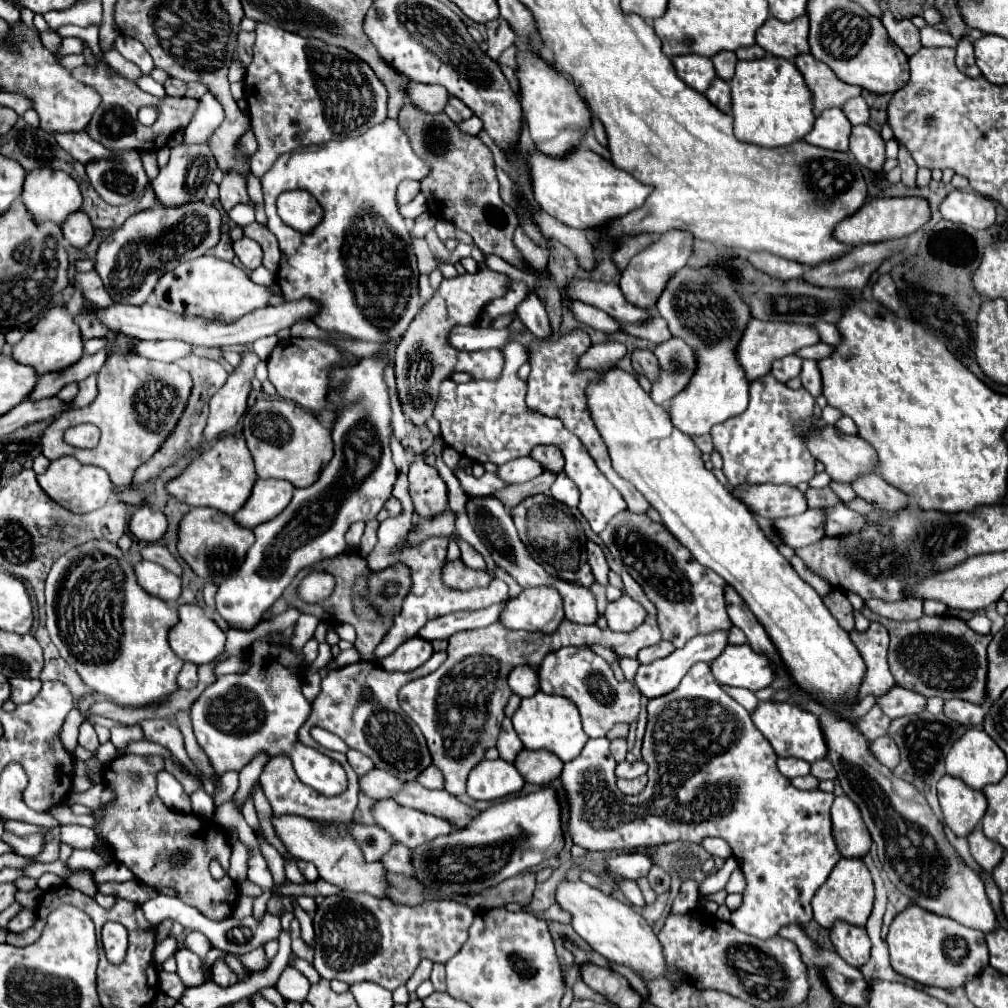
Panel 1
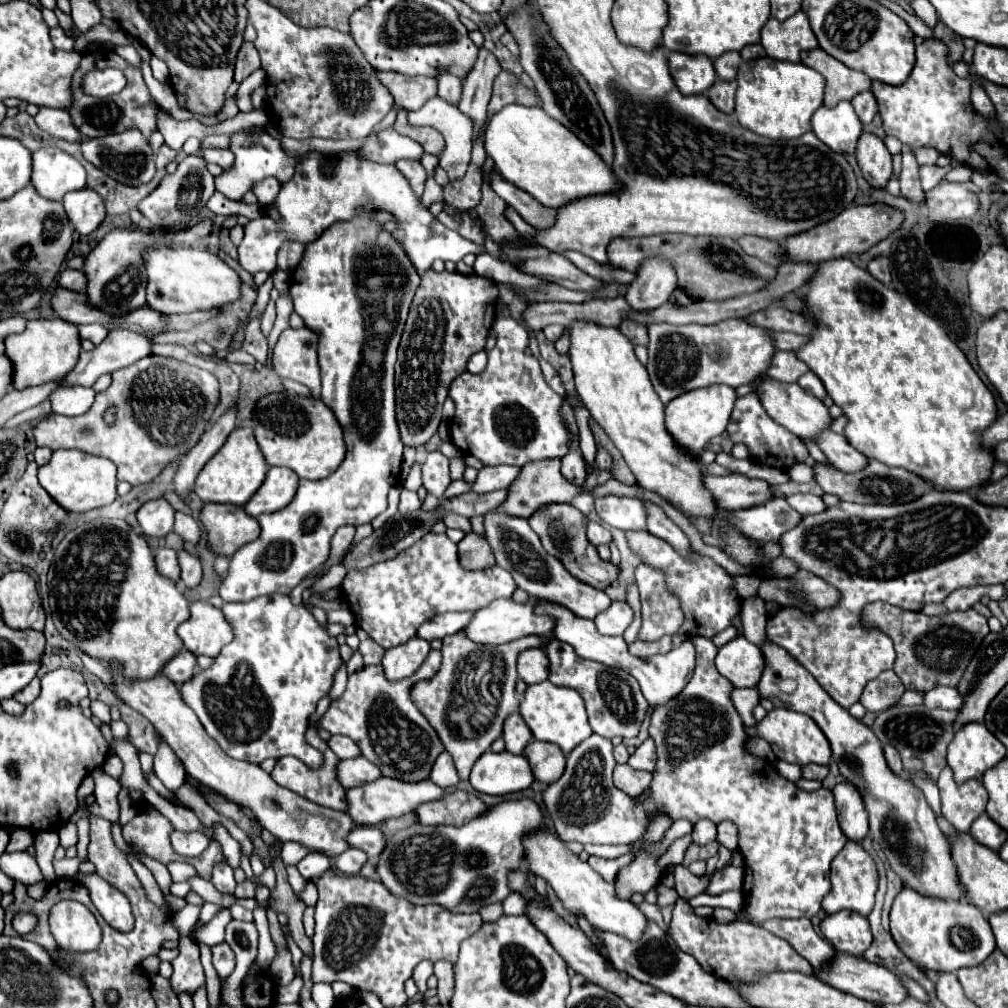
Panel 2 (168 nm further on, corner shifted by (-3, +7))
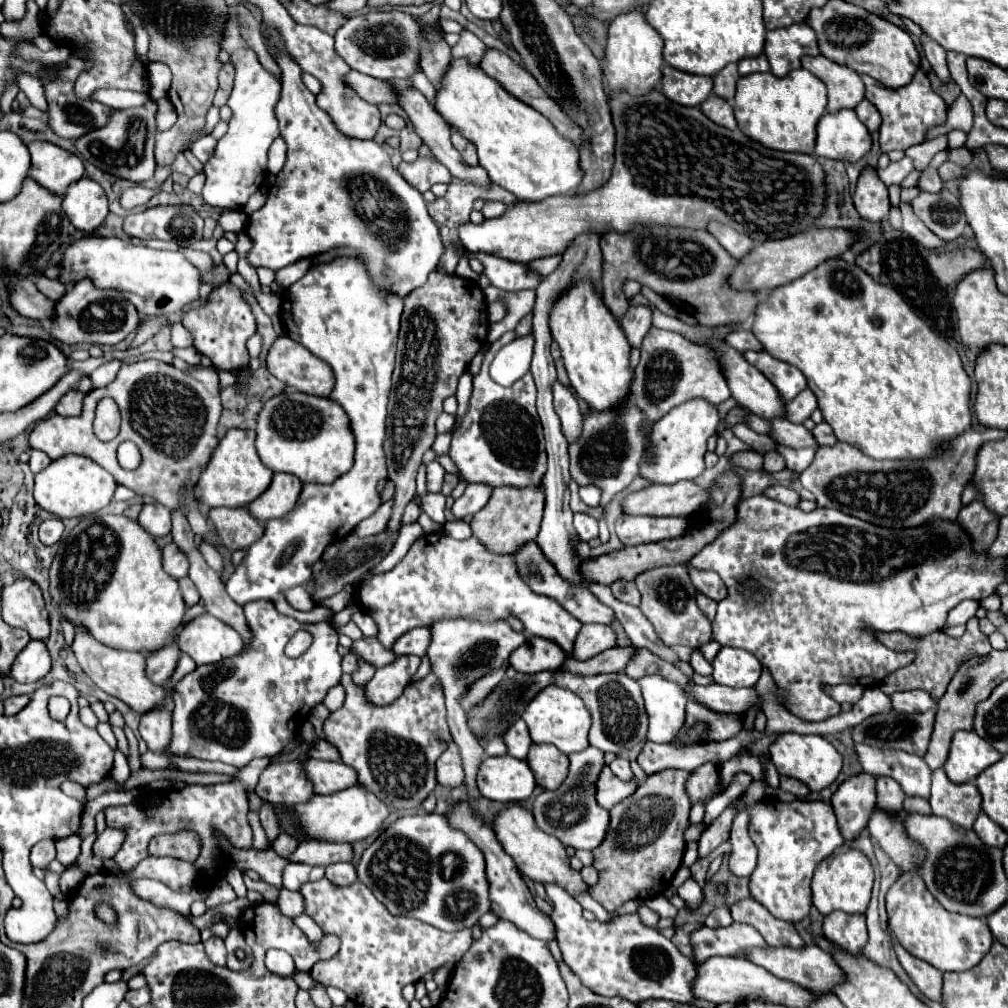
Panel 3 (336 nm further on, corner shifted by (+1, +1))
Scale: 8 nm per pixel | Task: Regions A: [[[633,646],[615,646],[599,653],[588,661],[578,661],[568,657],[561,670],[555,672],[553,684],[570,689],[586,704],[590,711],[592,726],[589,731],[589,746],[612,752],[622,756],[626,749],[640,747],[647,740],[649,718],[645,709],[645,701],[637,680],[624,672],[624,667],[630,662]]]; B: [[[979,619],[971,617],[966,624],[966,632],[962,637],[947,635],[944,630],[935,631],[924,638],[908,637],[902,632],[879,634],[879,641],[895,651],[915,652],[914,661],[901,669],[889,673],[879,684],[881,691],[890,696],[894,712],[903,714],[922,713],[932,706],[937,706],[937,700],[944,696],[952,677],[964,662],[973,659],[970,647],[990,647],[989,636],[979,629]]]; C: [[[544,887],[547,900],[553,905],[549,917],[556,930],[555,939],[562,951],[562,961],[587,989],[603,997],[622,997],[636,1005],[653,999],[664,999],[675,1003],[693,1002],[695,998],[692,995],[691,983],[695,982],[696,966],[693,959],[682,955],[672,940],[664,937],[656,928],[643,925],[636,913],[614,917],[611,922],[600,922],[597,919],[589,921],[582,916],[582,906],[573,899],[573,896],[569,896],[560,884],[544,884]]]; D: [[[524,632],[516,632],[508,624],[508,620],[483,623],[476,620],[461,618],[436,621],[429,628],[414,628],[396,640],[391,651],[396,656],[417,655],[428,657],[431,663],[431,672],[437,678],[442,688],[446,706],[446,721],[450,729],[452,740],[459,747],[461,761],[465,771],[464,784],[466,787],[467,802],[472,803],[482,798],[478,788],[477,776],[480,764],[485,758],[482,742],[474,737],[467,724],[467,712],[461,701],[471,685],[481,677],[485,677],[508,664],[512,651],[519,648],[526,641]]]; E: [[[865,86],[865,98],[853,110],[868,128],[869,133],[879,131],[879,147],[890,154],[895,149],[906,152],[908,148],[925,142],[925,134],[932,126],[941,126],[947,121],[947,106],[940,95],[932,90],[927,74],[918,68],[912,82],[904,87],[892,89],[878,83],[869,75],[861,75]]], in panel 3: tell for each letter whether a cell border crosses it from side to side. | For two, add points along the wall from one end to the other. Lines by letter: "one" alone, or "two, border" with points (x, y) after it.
A: two, border (560, 671), (578, 675), (622, 672)
B: two, border (890, 696), (894, 692), (917, 688), (926, 690), (936, 700)
C: one
D: two, border (429, 627), (430, 639), (425, 649), (425, 655)
E: two, border (864, 98), (879, 112), (881, 117), (879, 130)

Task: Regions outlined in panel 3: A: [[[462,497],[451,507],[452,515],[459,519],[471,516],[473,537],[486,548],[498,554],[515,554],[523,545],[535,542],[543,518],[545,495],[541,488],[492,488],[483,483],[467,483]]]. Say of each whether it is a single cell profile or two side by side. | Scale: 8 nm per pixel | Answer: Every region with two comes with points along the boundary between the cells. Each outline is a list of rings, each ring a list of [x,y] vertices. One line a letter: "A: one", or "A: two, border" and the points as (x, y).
A: two, border (493, 488), (488, 495), (485, 505), (472, 517)

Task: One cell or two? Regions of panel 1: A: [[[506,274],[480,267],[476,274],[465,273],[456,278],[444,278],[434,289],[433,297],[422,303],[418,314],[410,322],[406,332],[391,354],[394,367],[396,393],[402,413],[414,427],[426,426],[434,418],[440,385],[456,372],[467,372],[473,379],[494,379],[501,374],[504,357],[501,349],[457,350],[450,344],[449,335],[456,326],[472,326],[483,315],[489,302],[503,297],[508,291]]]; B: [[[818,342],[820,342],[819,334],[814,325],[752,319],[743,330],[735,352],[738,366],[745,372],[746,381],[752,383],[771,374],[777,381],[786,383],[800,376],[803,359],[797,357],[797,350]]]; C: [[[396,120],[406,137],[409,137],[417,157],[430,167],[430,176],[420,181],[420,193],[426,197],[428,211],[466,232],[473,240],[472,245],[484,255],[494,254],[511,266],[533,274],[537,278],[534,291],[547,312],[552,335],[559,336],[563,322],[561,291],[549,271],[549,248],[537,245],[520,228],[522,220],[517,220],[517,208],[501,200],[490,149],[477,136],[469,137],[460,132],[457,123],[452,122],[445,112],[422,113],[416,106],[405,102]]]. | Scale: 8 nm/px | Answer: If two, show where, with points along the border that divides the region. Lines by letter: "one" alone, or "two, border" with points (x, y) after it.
A: one
B: two, border (795, 354), (792, 353), (776, 359), (771, 364), (770, 373)
C: two, border (519, 227), (513, 232), (515, 246), (530, 266), (536, 269), (542, 266), (547, 267)

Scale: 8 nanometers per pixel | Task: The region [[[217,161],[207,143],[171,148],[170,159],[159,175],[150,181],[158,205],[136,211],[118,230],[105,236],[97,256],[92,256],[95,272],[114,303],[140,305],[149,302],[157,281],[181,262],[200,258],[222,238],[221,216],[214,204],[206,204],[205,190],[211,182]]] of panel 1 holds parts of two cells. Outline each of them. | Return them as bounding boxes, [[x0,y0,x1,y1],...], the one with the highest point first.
[[150,143,218,209],[92,201,222,305]]

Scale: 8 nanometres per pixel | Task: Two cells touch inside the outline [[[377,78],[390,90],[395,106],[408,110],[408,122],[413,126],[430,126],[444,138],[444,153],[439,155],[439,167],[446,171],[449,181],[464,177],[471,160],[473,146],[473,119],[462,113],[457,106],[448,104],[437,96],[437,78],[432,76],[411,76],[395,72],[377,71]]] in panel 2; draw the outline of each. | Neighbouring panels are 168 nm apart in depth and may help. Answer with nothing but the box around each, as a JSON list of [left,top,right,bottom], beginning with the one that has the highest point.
[[377,71,437,112],[408,96,473,181]]

